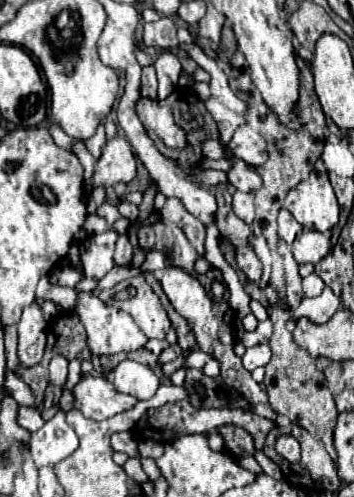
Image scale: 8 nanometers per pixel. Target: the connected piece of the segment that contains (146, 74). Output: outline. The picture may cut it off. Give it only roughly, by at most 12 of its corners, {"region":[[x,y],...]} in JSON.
{"region":[[153,65],[143,67],[141,95],[157,97]]}

